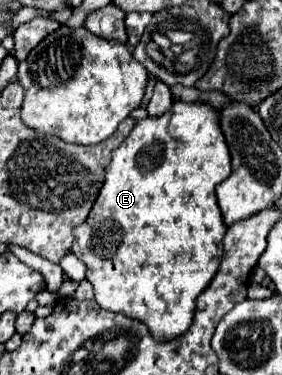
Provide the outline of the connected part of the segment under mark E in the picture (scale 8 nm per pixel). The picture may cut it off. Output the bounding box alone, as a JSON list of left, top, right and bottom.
[73,102,231,340]

